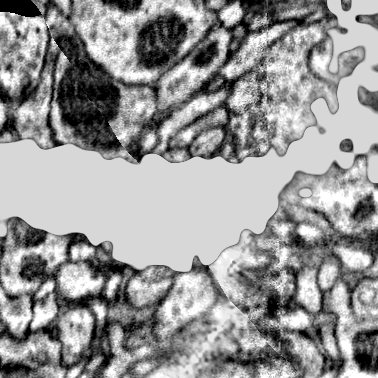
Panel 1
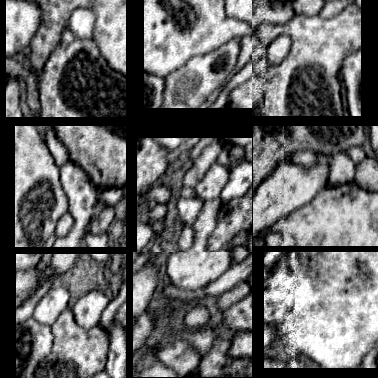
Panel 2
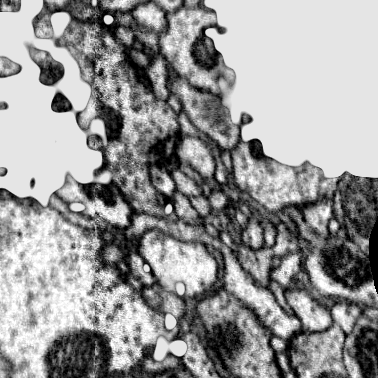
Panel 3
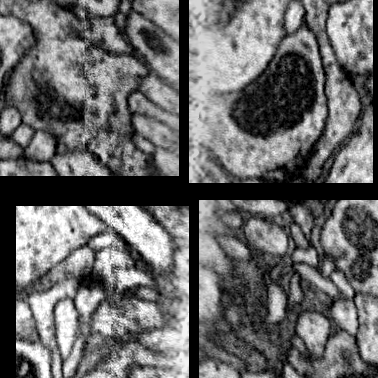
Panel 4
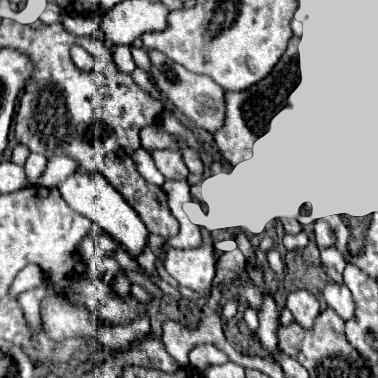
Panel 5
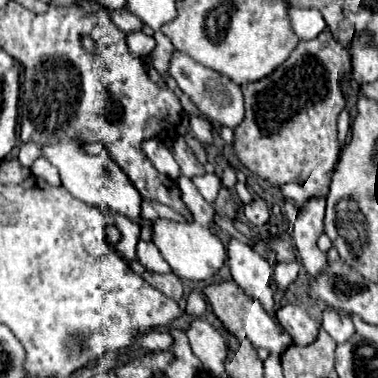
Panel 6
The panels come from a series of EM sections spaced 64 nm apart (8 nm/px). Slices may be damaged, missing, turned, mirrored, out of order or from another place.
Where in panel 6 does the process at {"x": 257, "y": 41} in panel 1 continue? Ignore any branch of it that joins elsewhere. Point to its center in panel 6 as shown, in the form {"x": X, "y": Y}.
{"x": 138, "y": 43}

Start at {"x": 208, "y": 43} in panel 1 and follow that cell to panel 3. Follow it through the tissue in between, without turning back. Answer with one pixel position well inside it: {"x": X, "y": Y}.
{"x": 210, "y": 116}

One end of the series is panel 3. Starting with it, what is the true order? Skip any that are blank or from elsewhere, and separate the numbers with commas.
3, 6, 2, 5, 4, 1

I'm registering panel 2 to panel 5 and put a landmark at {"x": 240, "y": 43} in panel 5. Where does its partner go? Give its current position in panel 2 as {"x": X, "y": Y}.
{"x": 155, "y": 24}

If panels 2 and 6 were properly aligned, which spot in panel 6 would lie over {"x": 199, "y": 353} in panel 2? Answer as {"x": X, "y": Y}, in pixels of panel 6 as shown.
{"x": 190, "y": 338}

